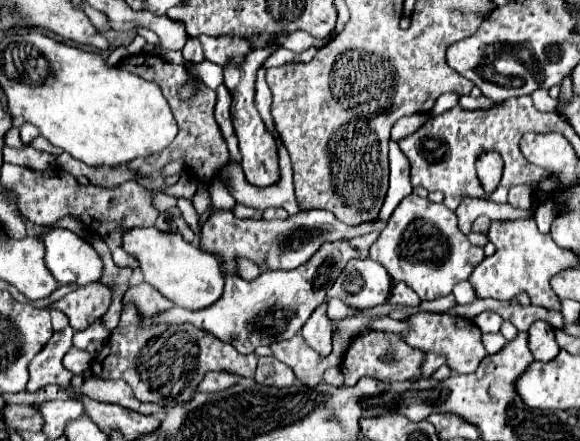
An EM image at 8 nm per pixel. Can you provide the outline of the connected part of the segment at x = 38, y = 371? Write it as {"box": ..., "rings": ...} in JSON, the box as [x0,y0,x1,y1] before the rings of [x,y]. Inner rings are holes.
{"box":[26,305,74,391],"rings":[[[48,305],[48,311],[52,317],[54,335],[48,341],[48,345],[40,351],[40,355],[36,355],[28,367],[30,369],[30,381],[26,385],[28,391],[38,391],[40,387],[44,387],[48,383],[54,383],[60,387],[70,387],[70,381],[74,377],[62,365],[64,353],[73,346],[74,329],[70,327],[68,317],[64,317],[64,313],[60,313],[52,305]]]}

